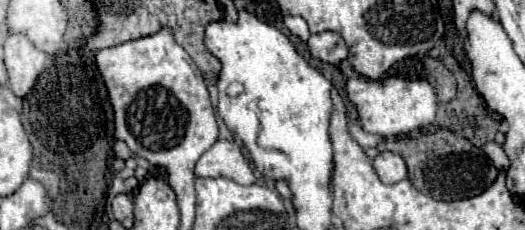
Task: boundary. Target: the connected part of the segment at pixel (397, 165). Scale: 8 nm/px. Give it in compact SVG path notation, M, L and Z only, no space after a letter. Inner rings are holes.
M381 151L373 159L373 167L383 183L397 183L397 181L407 179L407 165L397 153Z

